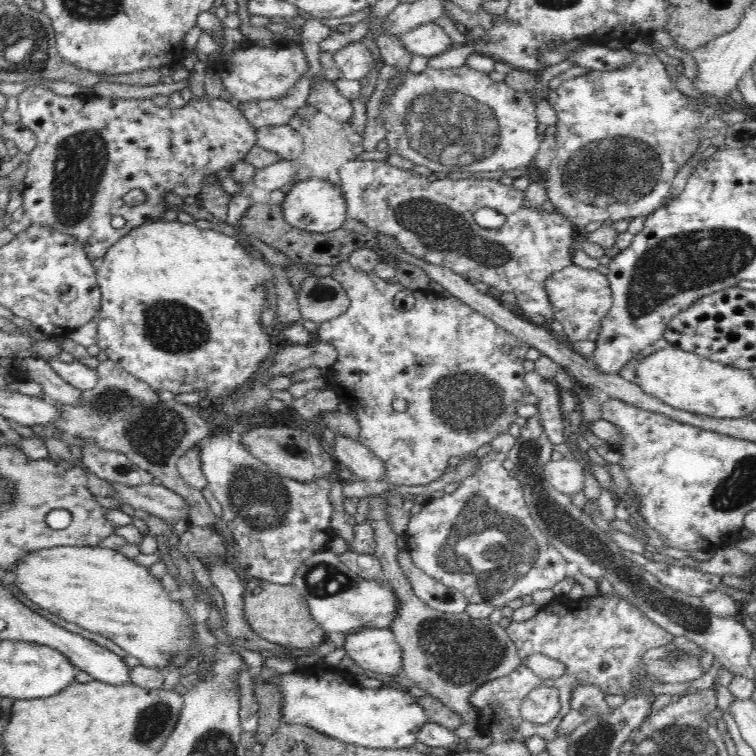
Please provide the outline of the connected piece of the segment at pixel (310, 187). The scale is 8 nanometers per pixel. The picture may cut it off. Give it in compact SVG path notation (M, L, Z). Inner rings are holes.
M311 179L294 185L281 205L285 220L300 230L325 233L338 230L348 218L347 201L341 186L328 180Z

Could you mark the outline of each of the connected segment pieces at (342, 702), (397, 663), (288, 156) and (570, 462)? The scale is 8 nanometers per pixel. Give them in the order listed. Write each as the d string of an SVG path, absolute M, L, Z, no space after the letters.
M300 670L279 677L277 682L283 695L281 723L309 726L348 745L370 749L412 747L419 730L428 723L424 707L408 692L383 686L362 688L356 683L348 684L342 672L324 672L320 670L320 677L316 677Z
M366 629L348 633L346 637L346 655L358 666L392 678L403 672L403 651L390 629Z
M289 124L257 128L257 145L268 152L280 154L284 160L295 161L304 152L304 138Z
M550 459L544 468L546 480L560 493L574 494L583 490L584 465L576 459Z

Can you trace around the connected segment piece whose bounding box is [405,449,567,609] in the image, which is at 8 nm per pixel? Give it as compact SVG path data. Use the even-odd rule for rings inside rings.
M494 449L480 457L477 470L459 481L456 490L445 493L441 498L428 500L420 512L409 515L405 530L408 534L406 550L416 567L444 586L460 591L471 603L490 603L495 609L501 609L506 602L531 595L536 590L552 588L566 578L567 560L536 526L521 482L502 465L506 458L506 452Z

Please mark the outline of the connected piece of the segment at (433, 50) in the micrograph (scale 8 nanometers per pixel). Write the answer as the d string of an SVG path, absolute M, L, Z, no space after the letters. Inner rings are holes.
M436 23L421 24L400 36L404 48L413 55L433 57L446 50L452 43L448 34Z

